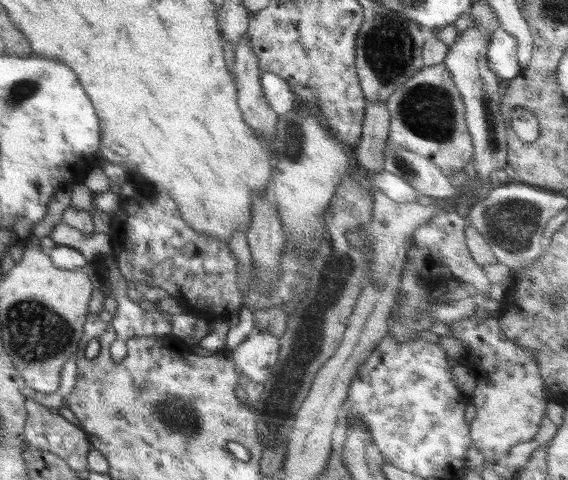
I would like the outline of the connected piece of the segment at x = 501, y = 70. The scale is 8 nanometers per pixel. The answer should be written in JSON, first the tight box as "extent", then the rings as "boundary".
{"extent":[486,28,522,83],"boundary":[[[501,28],[494,30],[492,41],[490,41],[488,51],[486,51],[486,57],[488,58],[488,68],[503,83],[518,77],[522,73],[517,54],[518,42],[516,42],[516,38]]]}

